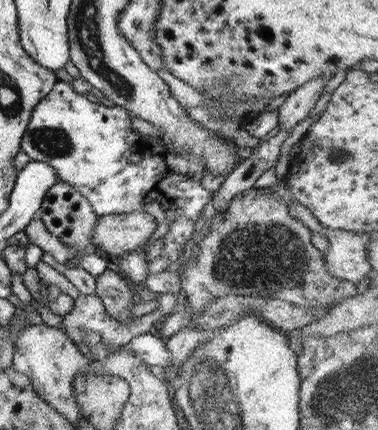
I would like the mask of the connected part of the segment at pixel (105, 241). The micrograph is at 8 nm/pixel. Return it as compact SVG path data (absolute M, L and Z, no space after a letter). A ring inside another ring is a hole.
M133 211L125 214L103 214L98 216L94 231L90 239L96 246L98 253L104 253L111 259L118 255L130 253L142 244L146 244L151 234L157 228L157 220L143 211Z

